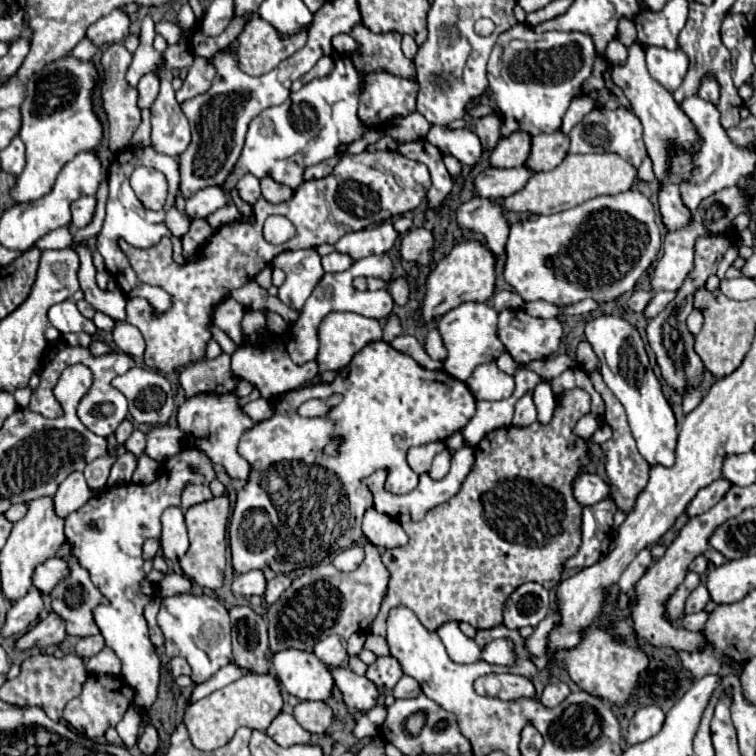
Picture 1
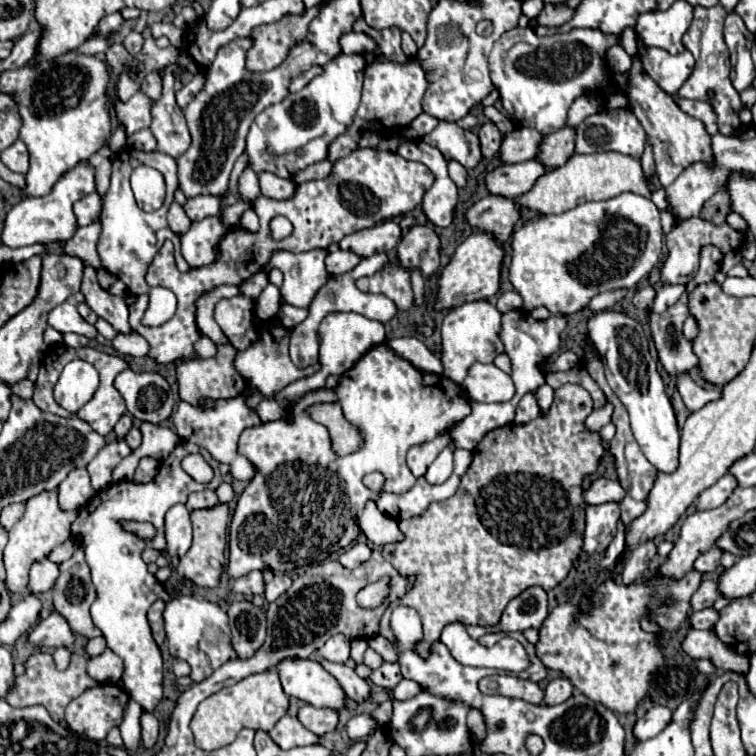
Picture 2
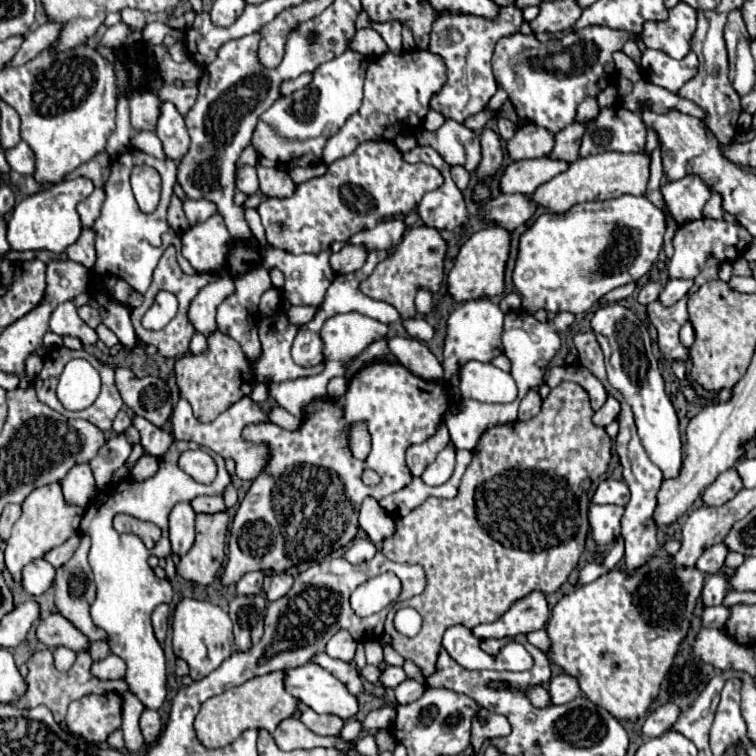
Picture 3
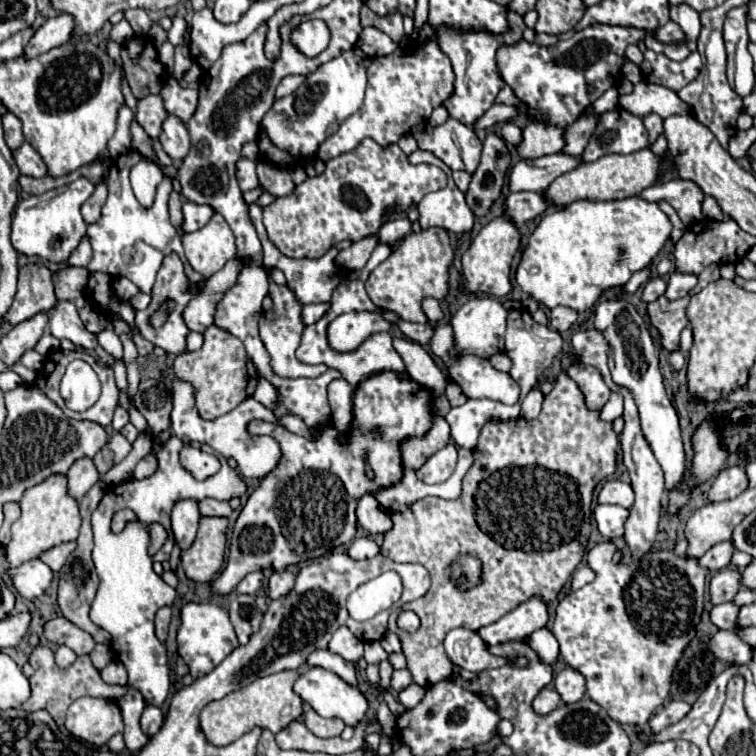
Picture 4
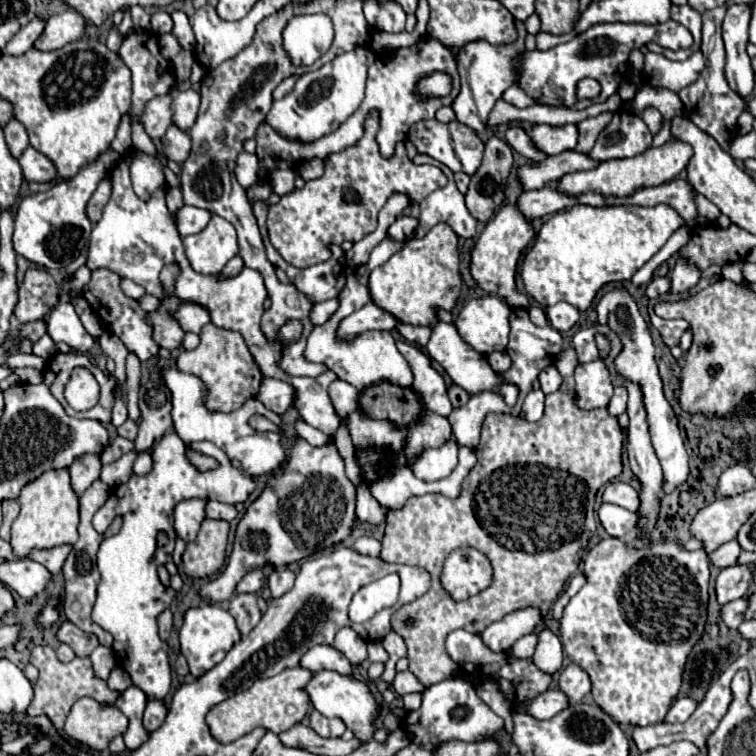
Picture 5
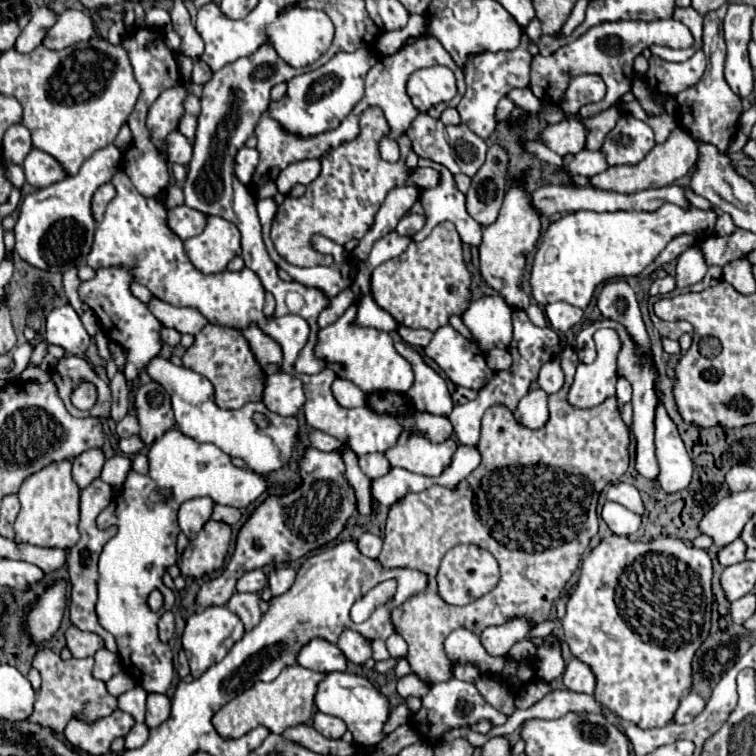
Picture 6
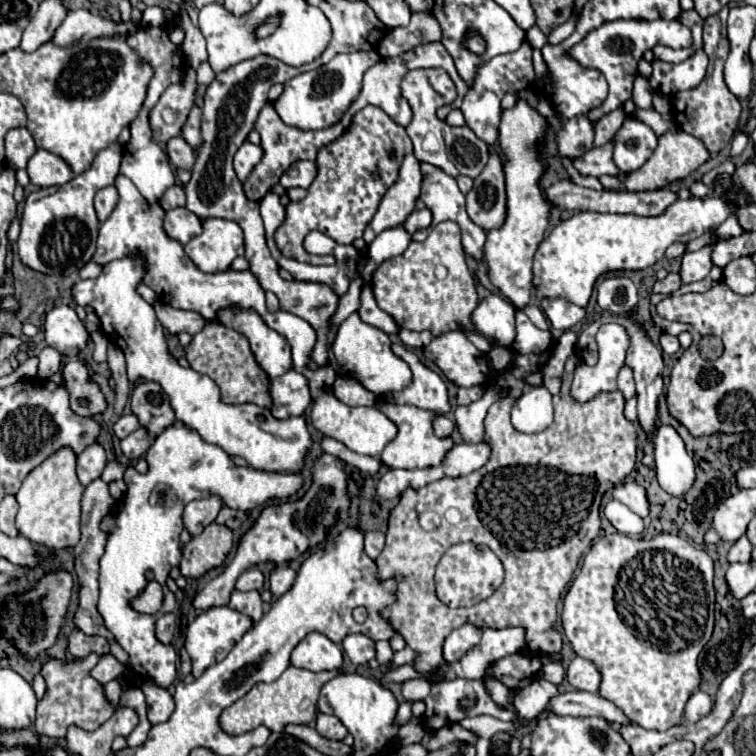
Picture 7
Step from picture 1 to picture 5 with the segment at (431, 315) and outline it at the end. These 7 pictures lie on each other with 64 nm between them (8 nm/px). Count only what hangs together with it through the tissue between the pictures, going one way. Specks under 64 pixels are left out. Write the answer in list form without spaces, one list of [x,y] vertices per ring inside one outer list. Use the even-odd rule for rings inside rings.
[[[504,204],[498,214],[486,224],[484,232],[478,236],[474,252],[472,252],[472,276],[478,282],[478,286],[486,292],[498,294],[506,300],[510,308],[528,308],[528,298],[516,290],[516,268],[518,260],[528,248],[528,244],[534,240],[536,230],[530,224],[530,220],[516,208],[516,204]]]

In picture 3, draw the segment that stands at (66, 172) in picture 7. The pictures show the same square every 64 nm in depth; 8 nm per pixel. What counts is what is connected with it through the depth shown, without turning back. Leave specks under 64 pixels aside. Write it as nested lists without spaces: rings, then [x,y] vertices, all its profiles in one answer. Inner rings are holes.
[[[20,142],[18,146],[10,148],[6,152],[6,160],[8,164],[12,166],[12,170],[20,172],[20,174],[28,174],[32,176],[36,172],[36,158],[34,158],[34,152],[28,148],[28,144]]]

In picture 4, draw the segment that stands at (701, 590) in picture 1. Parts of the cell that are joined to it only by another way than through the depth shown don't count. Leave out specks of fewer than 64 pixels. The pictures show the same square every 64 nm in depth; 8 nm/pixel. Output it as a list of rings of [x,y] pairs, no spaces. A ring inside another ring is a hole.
[[[722,568],[720,572],[714,574],[710,582],[710,594],[712,594],[712,604],[724,604],[734,600],[734,596],[740,592],[742,572],[736,568]]]

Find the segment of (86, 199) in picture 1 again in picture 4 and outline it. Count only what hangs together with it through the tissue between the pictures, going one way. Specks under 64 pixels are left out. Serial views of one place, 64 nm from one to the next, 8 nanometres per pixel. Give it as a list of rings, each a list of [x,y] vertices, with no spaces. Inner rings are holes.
[[[100,182],[100,184],[96,186],[94,194],[82,204],[82,216],[84,216],[84,220],[86,220],[88,224],[94,224],[96,220],[100,220],[100,210],[102,210],[106,198],[108,198],[108,188],[106,188],[104,182]]]

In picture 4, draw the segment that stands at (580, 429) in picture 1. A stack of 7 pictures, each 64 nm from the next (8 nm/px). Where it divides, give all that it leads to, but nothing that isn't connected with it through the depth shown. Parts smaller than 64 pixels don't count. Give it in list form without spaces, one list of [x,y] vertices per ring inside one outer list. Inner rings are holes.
[[[616,392],[616,394],[610,396],[610,400],[600,410],[600,418],[614,422],[618,416],[622,416],[622,412],[624,412],[624,398],[620,396],[620,392]]]

